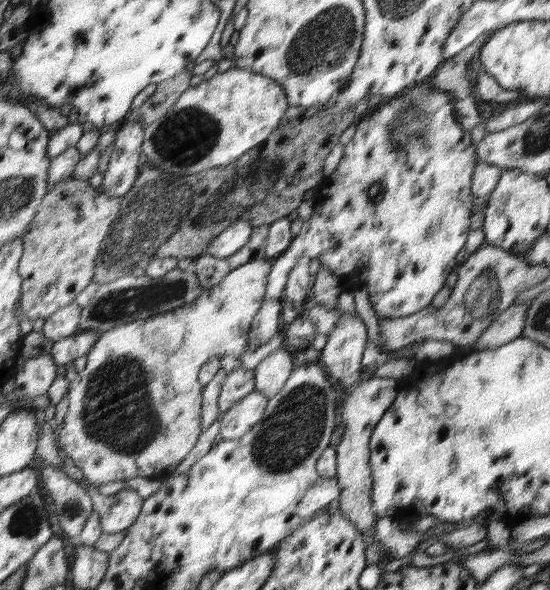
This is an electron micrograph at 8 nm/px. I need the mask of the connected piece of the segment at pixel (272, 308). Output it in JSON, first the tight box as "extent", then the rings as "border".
{"extent":[248,299,283,348],"border":[[[283,299],[265,300],[259,312],[253,317],[251,333],[248,334],[248,346],[257,348],[271,340],[272,336],[282,332]]]}

